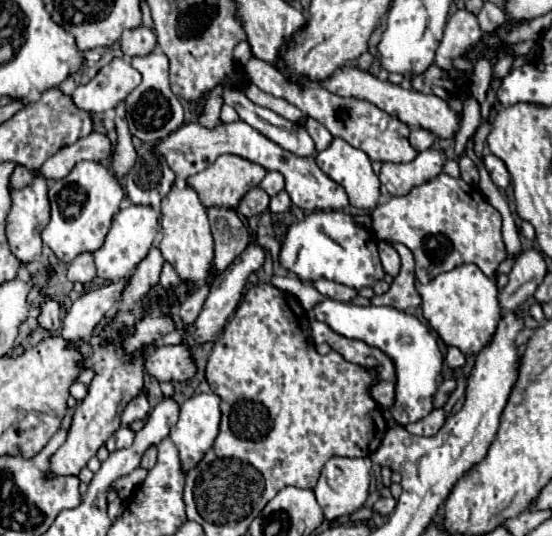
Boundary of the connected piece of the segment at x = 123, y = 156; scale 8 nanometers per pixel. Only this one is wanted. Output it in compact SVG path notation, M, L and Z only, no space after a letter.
M120 103L116 107L116 119L114 121L116 121L118 143L116 143L114 153L112 153L112 171L116 173L116 177L124 177L136 161L136 151L134 151L134 145L132 145L132 139L130 139L128 123L126 123L124 103Z

